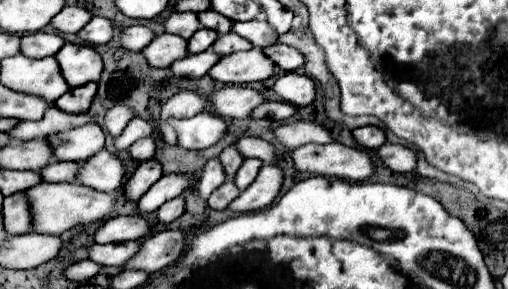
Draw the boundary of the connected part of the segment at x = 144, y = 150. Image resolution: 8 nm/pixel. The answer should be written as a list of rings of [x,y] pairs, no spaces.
[[[152,136],[142,138],[142,140],[138,140],[138,142],[134,142],[134,144],[130,146],[130,156],[132,156],[134,160],[140,160],[140,162],[152,158],[154,152],[156,152],[156,142],[154,142]]]

